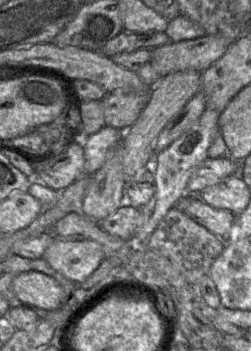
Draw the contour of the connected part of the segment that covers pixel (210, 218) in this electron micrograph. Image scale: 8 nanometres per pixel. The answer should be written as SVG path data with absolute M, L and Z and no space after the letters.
M186 193L175 205L175 207L182 210L188 217L194 220L196 223L205 227L209 232L220 238L224 244L230 235L235 217L231 212L227 210L213 208L204 201L202 201L198 194Z

